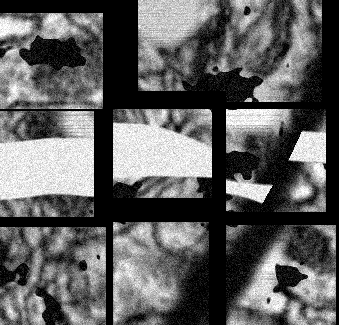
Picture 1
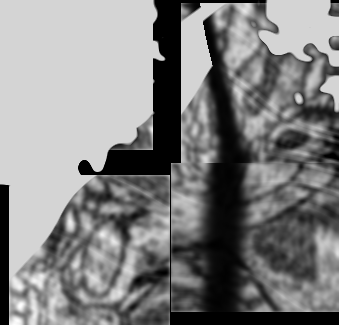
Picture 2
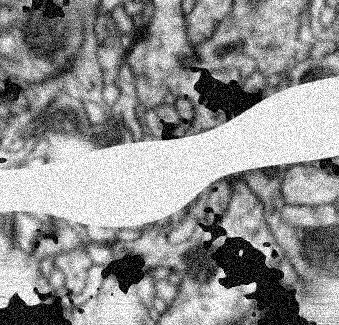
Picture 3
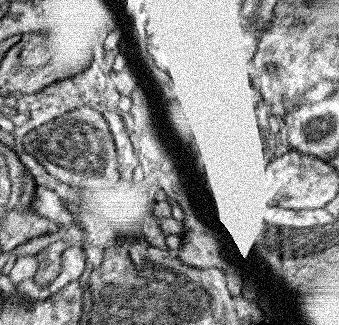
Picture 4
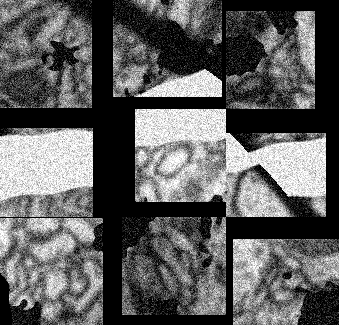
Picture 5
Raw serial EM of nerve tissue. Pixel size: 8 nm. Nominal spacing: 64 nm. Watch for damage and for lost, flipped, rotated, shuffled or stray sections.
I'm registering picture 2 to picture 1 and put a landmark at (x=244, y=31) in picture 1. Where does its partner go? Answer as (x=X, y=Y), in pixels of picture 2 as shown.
(x=237, y=67)

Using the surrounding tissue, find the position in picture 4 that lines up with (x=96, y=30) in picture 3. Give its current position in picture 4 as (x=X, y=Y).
(x=112, y=57)

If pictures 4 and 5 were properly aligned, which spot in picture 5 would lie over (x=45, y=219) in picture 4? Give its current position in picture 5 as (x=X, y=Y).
(x=63, y=230)

